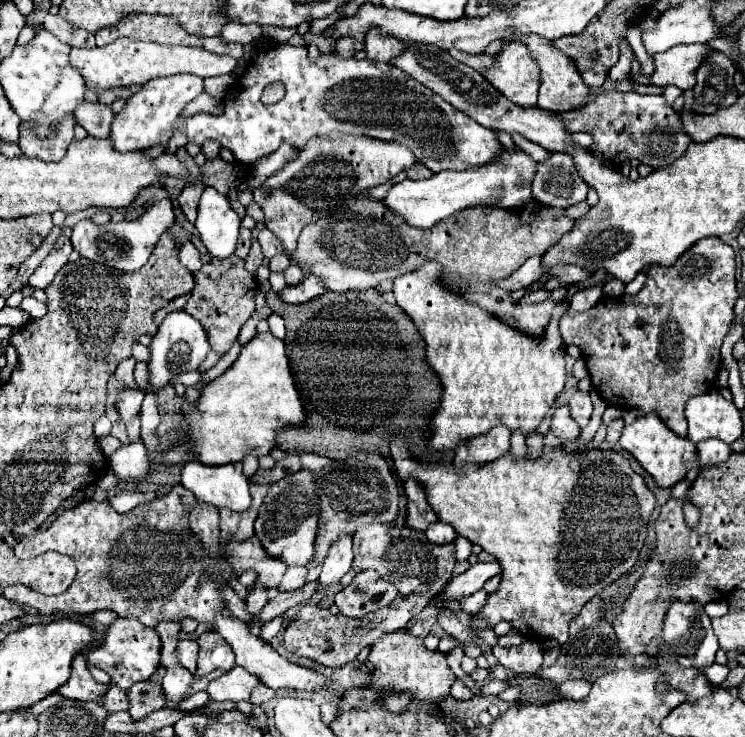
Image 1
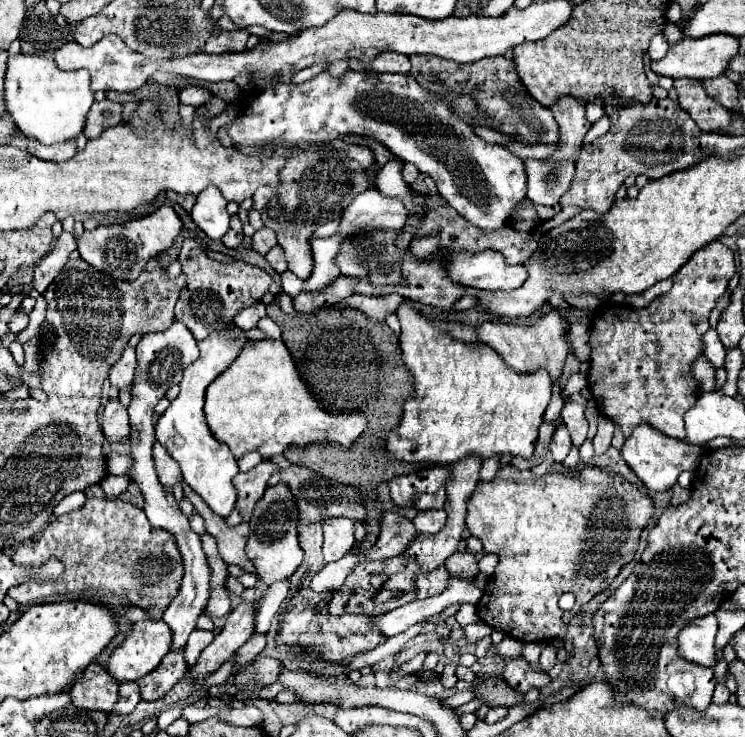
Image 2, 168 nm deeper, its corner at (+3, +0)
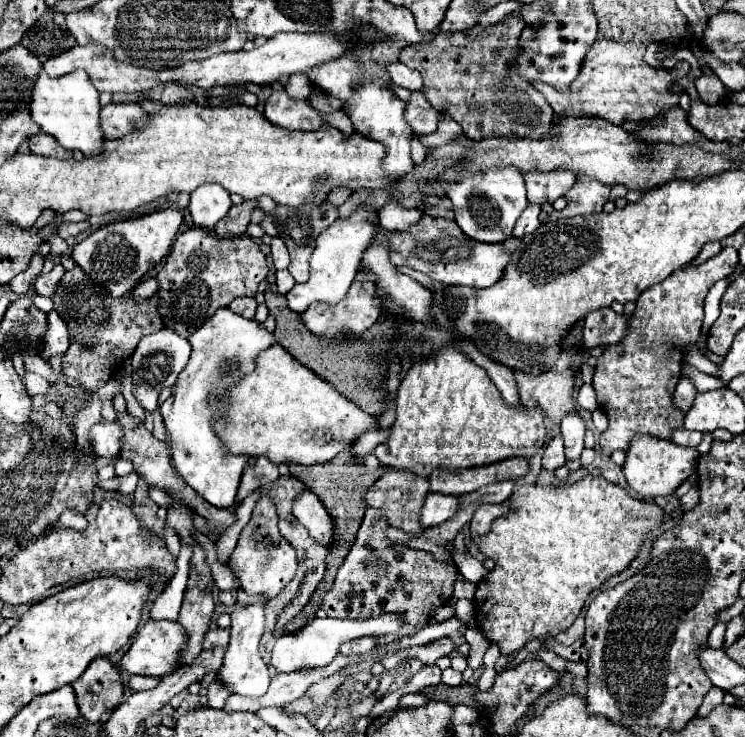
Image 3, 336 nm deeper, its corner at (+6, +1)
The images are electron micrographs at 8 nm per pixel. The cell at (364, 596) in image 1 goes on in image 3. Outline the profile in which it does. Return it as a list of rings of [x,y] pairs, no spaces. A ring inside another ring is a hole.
[[[366,509],[356,541],[344,559],[332,589],[322,599],[322,609],[328,617],[338,619],[370,619],[382,613],[396,613],[406,619],[406,625],[426,625],[438,607],[450,603],[452,585],[460,579],[456,565],[438,561],[428,551],[412,549],[404,543],[394,543],[386,537],[386,513]]]

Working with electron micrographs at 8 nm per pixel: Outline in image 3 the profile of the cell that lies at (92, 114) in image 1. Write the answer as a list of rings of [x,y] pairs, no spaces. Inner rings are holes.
[[[110,103],[102,107],[100,119],[106,139],[120,139],[122,135],[128,135],[134,129],[142,129],[148,123],[148,113],[138,103]]]

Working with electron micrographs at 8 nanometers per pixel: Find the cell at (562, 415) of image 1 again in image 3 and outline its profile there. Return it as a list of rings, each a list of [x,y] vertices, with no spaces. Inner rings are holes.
[[[554,437],[546,449],[544,449],[544,455],[542,455],[542,467],[548,469],[548,471],[556,471],[558,467],[562,467],[566,463],[566,457],[564,457],[564,445],[562,445],[562,439],[560,437]]]

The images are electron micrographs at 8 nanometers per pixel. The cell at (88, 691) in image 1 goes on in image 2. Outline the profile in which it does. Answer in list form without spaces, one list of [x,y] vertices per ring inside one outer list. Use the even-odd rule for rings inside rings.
[[[93,662],[73,684],[69,696],[77,708],[111,712],[117,700],[117,690],[119,682],[113,680],[113,676],[109,676],[109,672],[101,668],[101,664]]]

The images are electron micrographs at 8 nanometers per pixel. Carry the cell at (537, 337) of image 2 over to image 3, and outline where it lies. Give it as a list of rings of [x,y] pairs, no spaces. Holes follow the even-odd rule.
[[[562,351],[558,357],[558,365],[554,365],[546,373],[530,375],[522,371],[514,371],[522,405],[528,409],[540,407],[556,427],[560,425],[566,413],[576,411],[572,396],[576,370],[570,363],[572,363],[570,353]]]

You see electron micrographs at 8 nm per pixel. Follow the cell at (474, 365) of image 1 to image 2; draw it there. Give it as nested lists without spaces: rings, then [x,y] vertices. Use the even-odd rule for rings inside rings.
[[[403,300],[397,308],[397,316],[401,322],[401,352],[405,366],[413,372],[415,378],[415,398],[405,402],[405,412],[401,426],[397,426],[387,438],[387,450],[407,462],[433,462],[433,464],[453,464],[467,454],[479,454],[481,458],[489,458],[495,454],[513,454],[521,458],[531,458],[539,434],[539,426],[543,422],[543,412],[551,400],[549,372],[541,368],[541,372],[533,372],[529,376],[521,376],[513,372],[501,356],[489,344],[471,342],[463,344],[453,340],[453,336],[441,328],[437,328],[429,316],[415,310],[411,300]]]

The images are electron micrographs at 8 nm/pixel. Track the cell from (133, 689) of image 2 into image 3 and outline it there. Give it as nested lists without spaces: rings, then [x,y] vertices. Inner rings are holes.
[[[134,675],[130,677],[130,687],[134,691],[144,691],[144,689],[152,689],[158,685],[158,677],[140,677],[140,675]]]

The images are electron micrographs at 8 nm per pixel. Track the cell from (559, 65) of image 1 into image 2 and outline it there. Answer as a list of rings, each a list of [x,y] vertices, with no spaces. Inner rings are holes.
[[[559,96],[549,108],[559,124],[559,142],[561,142],[561,150],[551,154],[549,160],[551,162],[561,162],[569,158],[577,160],[583,138],[591,128],[591,124],[585,120],[583,100],[575,100],[575,96]]]

